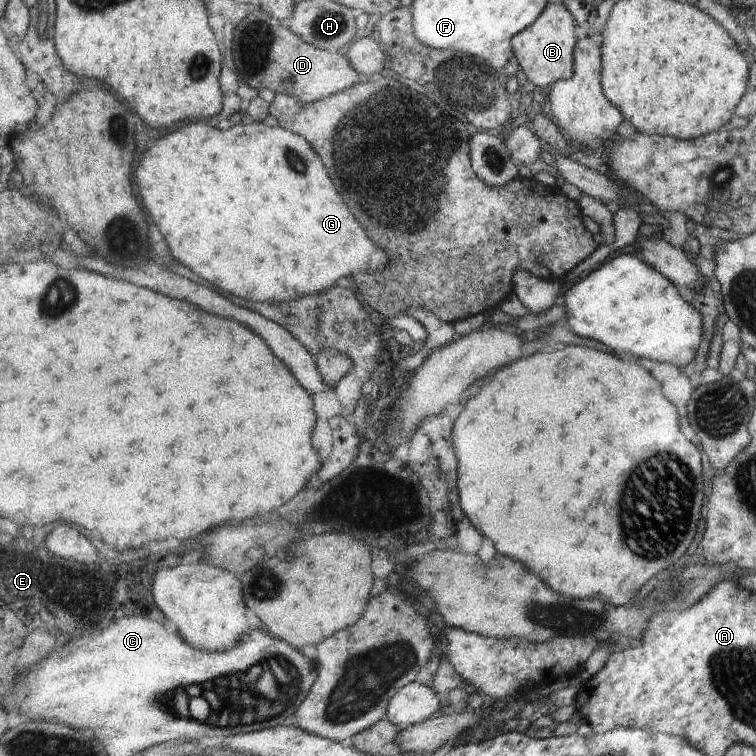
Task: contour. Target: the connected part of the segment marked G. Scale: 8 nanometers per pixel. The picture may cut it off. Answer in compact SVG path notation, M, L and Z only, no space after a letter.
M259 121L230 128L231 130L217 130L217 128L203 124L203 122L193 122L189 126L183 126L173 134L167 134L159 140L153 140L153 144L143 154L139 168L135 170L135 180L139 184L139 194L145 202L145 208L149 210L151 218L161 228L161 234L165 236L171 252L177 256L177 260L181 264L185 264L187 268L197 272L201 278L209 280L211 284L219 286L223 292L231 292L235 296L241 296L241 298L247 298L247 300L253 300L253 302L279 302L279 304L299 300L307 294L323 294L325 290L329 290L333 286L351 283L357 274L381 272L381 268L389 260L387 254L371 242L367 232L361 228L361 224L349 212L343 198L335 190L335 186L333 186L333 182L327 174L325 164L321 162L319 156L315 158L315 150L305 136L291 132L281 126L267 126Z

